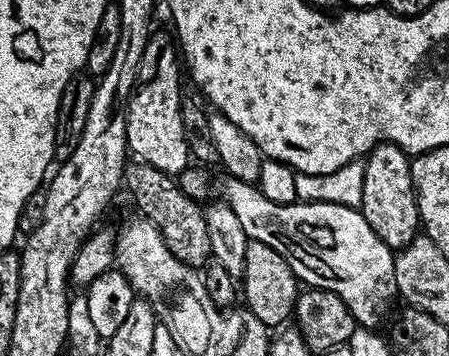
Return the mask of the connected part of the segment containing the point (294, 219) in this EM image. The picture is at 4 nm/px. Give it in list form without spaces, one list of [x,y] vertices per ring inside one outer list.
[[[223,178],[221,202],[227,203],[240,217],[240,226],[250,241],[260,241],[264,245],[272,245],[280,257],[288,261],[292,273],[306,287],[319,287],[325,291],[336,293],[344,305],[352,313],[355,324],[366,329],[377,328],[377,323],[390,311],[390,302],[396,299],[394,286],[394,256],[395,252],[384,245],[376,233],[364,221],[361,210],[335,203],[312,203],[297,201],[290,204],[277,204],[259,190],[255,184],[245,183],[239,179]]]

